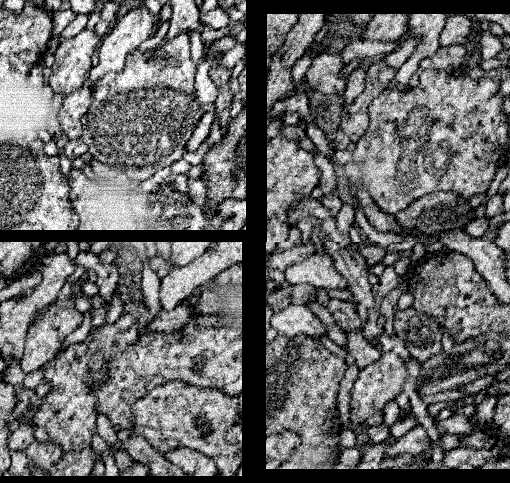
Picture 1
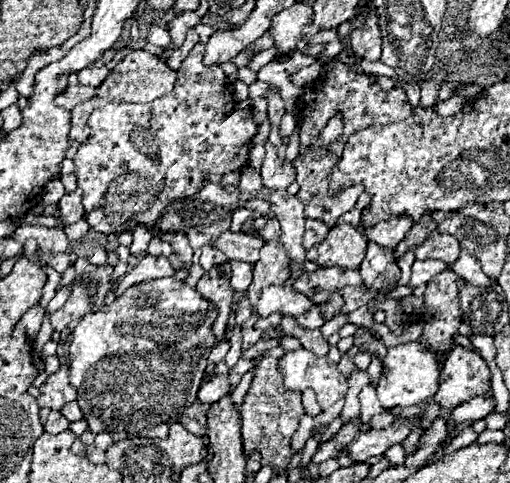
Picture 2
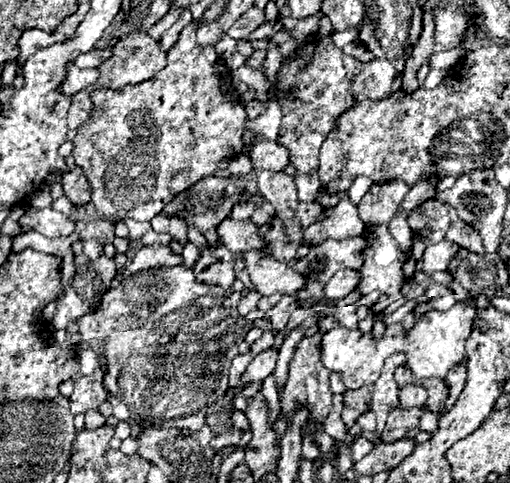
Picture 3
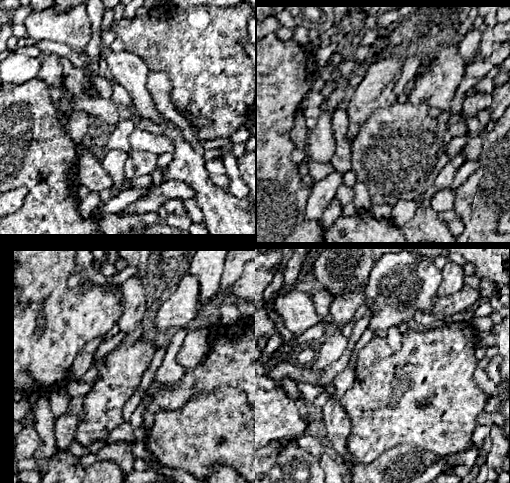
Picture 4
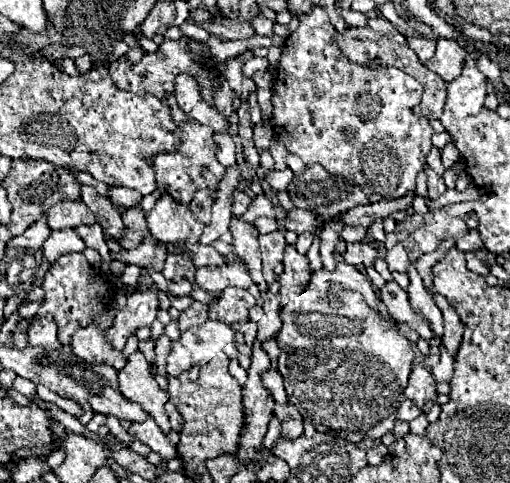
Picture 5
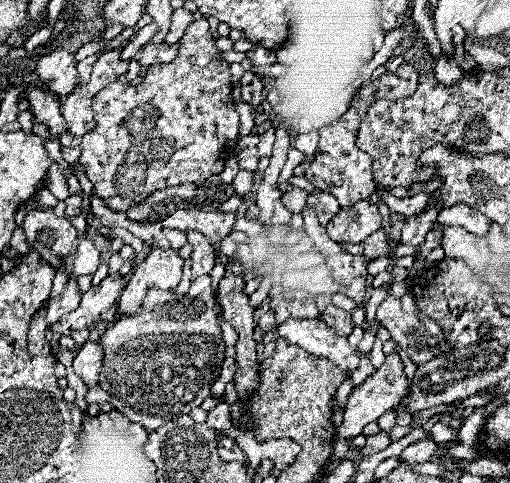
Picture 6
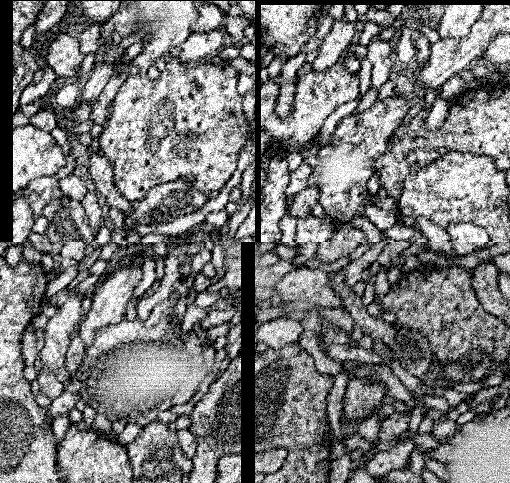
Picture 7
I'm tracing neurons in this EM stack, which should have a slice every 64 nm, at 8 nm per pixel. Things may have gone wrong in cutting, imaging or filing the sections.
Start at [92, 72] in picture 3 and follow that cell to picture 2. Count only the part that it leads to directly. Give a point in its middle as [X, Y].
[76, 94]

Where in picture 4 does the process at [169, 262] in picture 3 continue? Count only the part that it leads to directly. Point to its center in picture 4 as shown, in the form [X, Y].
[375, 93]

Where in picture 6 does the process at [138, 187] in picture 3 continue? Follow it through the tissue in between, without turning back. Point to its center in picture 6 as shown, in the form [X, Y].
[176, 127]

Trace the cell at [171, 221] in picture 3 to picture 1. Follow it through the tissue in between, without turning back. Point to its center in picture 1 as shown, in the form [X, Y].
[186, 16]

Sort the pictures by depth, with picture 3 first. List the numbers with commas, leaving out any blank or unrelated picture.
3, 2, 5, 6, 1, 7, 4

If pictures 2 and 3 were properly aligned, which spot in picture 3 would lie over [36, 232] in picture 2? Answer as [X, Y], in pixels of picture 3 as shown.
[41, 216]

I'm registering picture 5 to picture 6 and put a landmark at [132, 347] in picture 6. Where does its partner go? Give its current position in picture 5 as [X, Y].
[375, 362]

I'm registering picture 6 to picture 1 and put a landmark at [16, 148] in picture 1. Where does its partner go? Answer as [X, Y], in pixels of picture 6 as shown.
[34, 394]

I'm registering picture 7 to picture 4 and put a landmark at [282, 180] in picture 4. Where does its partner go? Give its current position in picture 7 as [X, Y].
[12, 400]

